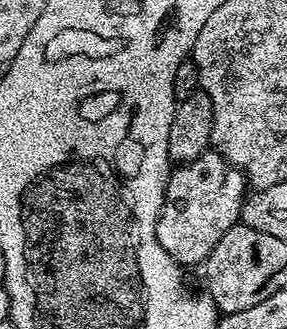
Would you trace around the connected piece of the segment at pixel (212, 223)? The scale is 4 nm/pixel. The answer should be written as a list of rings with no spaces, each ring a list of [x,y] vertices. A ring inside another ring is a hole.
[[[214,150],[202,152],[188,164],[172,167],[155,223],[161,250],[165,250],[165,254],[172,256],[181,266],[202,265],[209,258],[213,246],[225,238],[231,227],[240,223],[239,215],[248,192],[249,185],[243,172]]]

